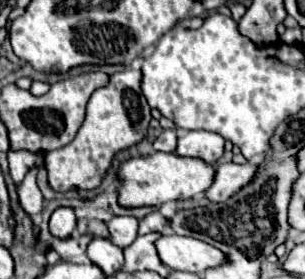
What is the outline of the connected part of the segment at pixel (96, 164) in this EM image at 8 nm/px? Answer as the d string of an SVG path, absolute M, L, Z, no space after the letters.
M125 68L109 76L107 86L97 88L87 102L85 120L73 142L59 150L45 154L45 168L49 174L49 184L57 192L67 190L95 190L101 186L103 176L111 168L115 154L125 148L137 146L147 138L151 122L151 108L141 94L141 72L139 68Z

